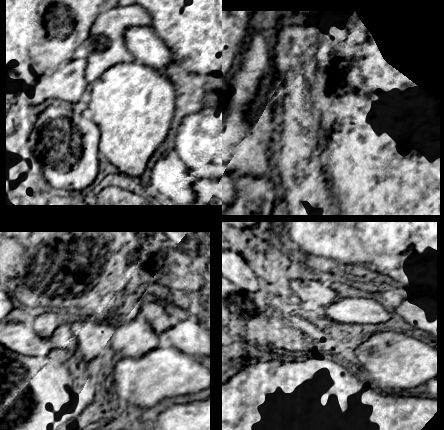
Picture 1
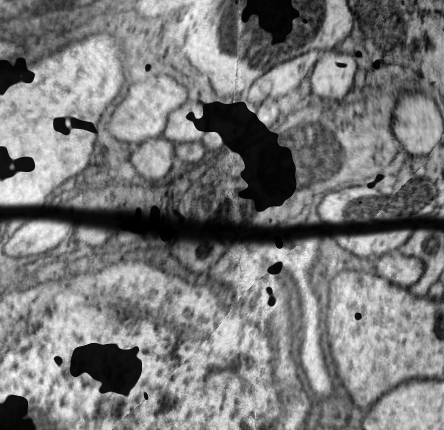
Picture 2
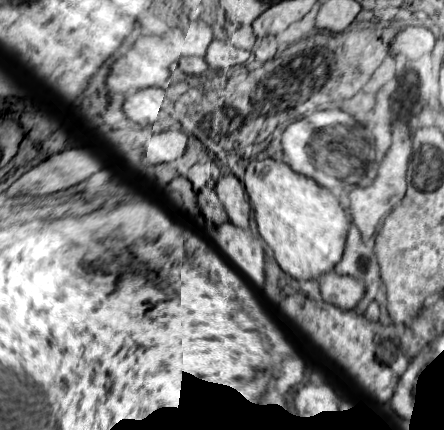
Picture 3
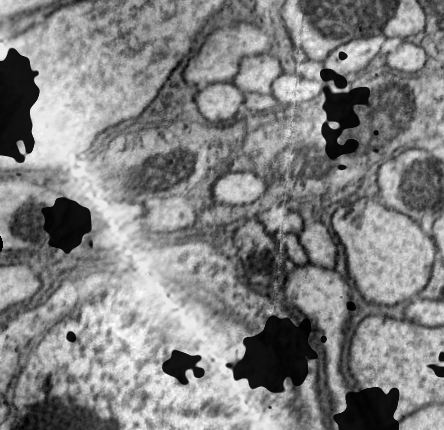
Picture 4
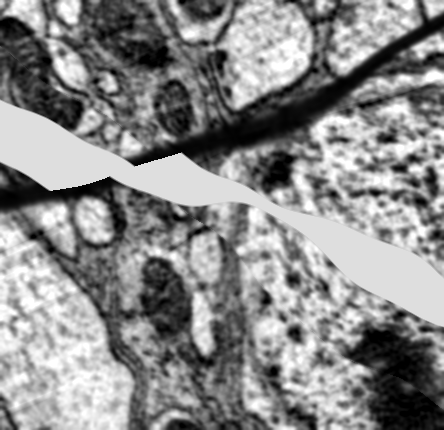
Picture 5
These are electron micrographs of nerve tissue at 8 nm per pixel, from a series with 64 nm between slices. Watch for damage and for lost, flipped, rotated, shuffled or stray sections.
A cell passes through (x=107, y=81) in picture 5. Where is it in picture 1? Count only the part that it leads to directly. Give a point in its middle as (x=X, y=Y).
(x=45, y=324)

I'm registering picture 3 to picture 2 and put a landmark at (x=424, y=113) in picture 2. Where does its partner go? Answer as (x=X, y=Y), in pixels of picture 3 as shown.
(x=411, y=37)

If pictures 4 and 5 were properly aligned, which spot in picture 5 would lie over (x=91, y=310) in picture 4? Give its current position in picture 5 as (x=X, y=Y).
(x=285, y=378)

